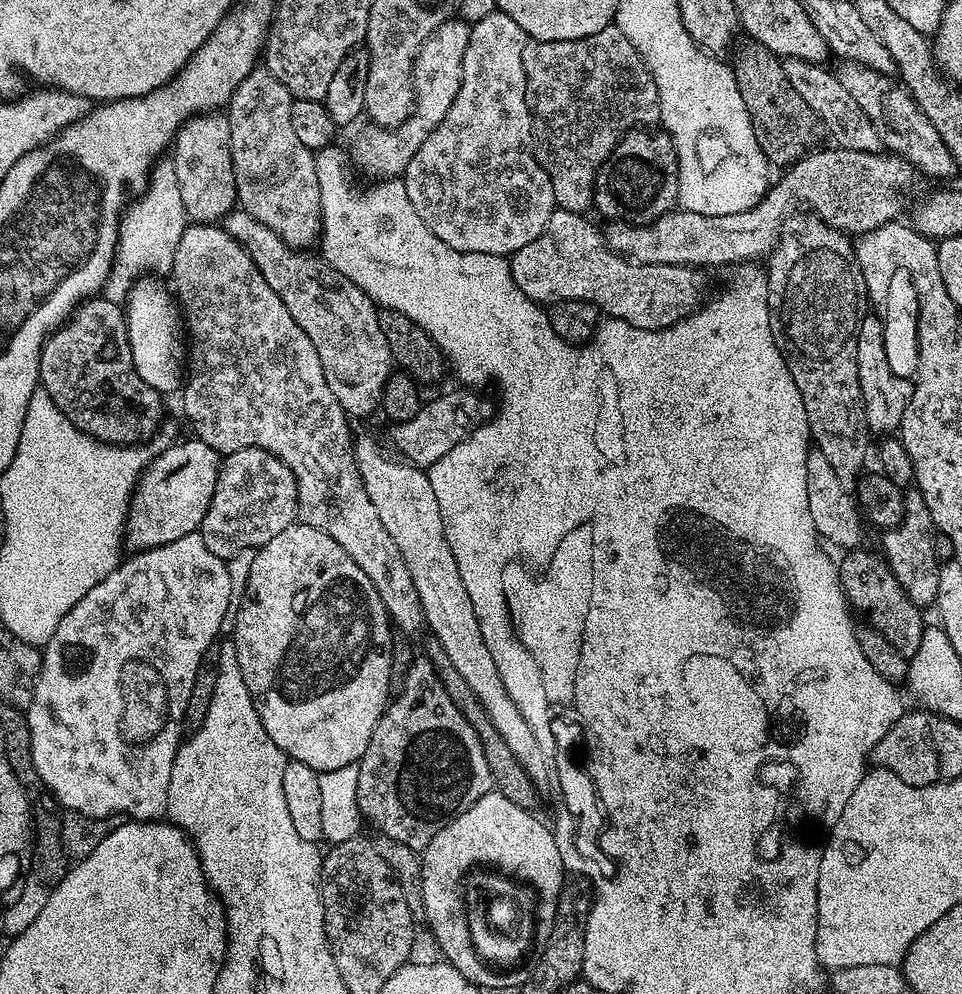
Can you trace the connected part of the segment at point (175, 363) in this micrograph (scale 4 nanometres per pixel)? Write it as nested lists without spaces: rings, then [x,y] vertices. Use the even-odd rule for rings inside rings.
[[[152,278],[149,280],[152,281],[148,284],[140,282],[128,292],[126,315],[128,318],[130,354],[134,358],[136,373],[148,386],[158,390],[161,394],[169,394],[168,392],[179,393],[186,379],[186,328],[182,323],[182,309],[177,297],[167,287],[164,289],[156,281],[159,279]]]

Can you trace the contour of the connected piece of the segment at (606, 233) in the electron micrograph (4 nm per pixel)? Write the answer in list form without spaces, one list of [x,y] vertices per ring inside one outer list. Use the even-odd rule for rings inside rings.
[[[831,147],[813,150],[797,160],[785,171],[788,173],[777,184],[775,181],[769,187],[768,193],[750,210],[742,210],[738,214],[694,214],[673,210],[652,224],[628,224],[624,220],[609,223],[608,229],[603,229],[602,235],[612,251],[619,252],[621,256],[628,257],[636,264],[682,264],[696,270],[705,270],[704,268],[720,268],[723,264],[735,266],[756,262],[767,257],[780,241],[780,231],[784,229],[784,223],[797,211],[796,200],[809,200],[817,208],[813,209],[824,223],[845,234],[872,232],[878,226],[893,223],[899,217],[896,215],[904,208],[904,191],[912,184],[912,165],[907,164],[901,156]]]

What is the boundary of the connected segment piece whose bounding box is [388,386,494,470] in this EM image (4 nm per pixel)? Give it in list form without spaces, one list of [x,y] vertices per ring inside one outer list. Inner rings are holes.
[[[456,386],[453,392],[444,392],[437,400],[421,403],[420,409],[410,421],[393,423],[388,429],[392,439],[391,447],[407,463],[416,468],[429,469],[442,454],[450,454],[458,442],[462,442],[474,430],[482,427],[494,415],[494,404],[483,396],[483,391],[468,386]],[[472,391],[472,392],[471,392]],[[396,448],[397,449],[396,449]],[[400,452],[401,453],[400,453]]]

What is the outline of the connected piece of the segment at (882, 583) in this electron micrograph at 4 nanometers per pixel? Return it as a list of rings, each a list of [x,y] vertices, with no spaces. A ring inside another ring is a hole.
[[[861,546],[843,553],[844,561],[839,561],[840,585],[844,591],[844,599],[857,613],[865,616],[867,627],[878,630],[894,650],[898,650],[909,658],[916,655],[922,642],[922,634],[926,627],[925,613],[910,598],[906,598],[906,590],[898,586],[898,578],[890,570],[887,560],[879,551],[867,552]]]

